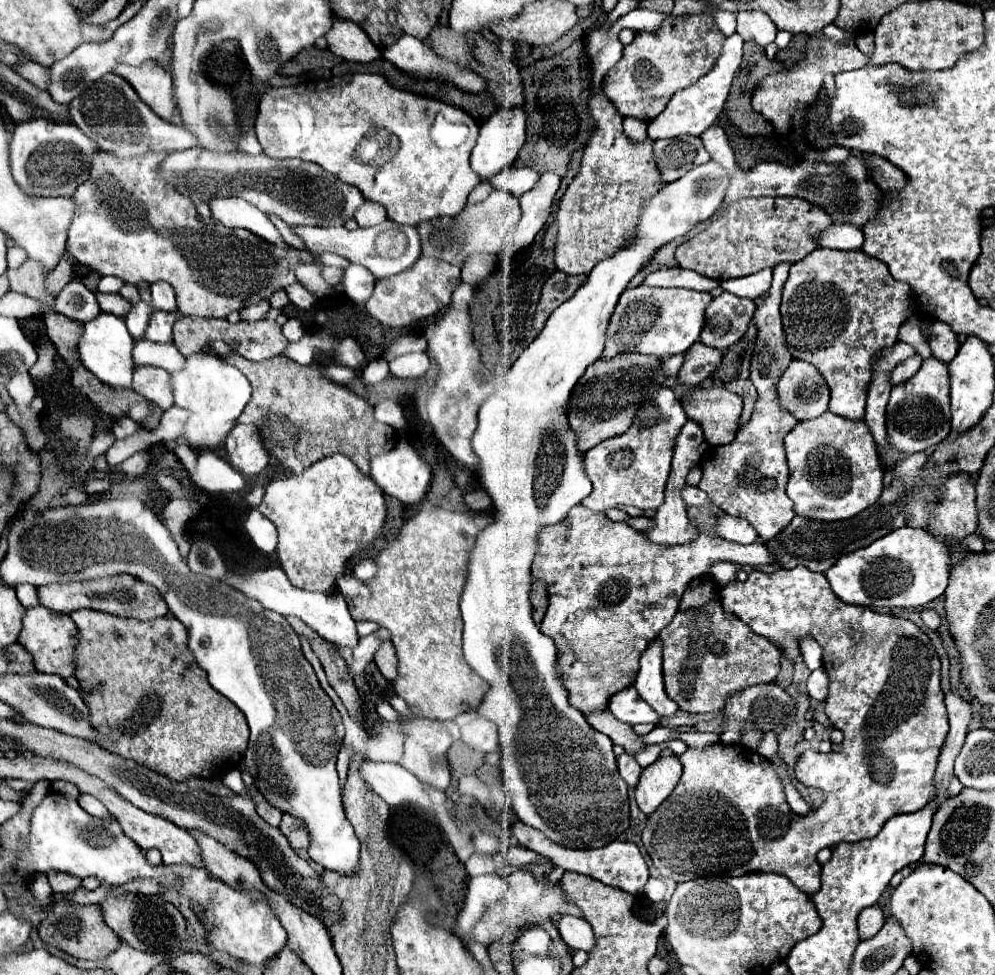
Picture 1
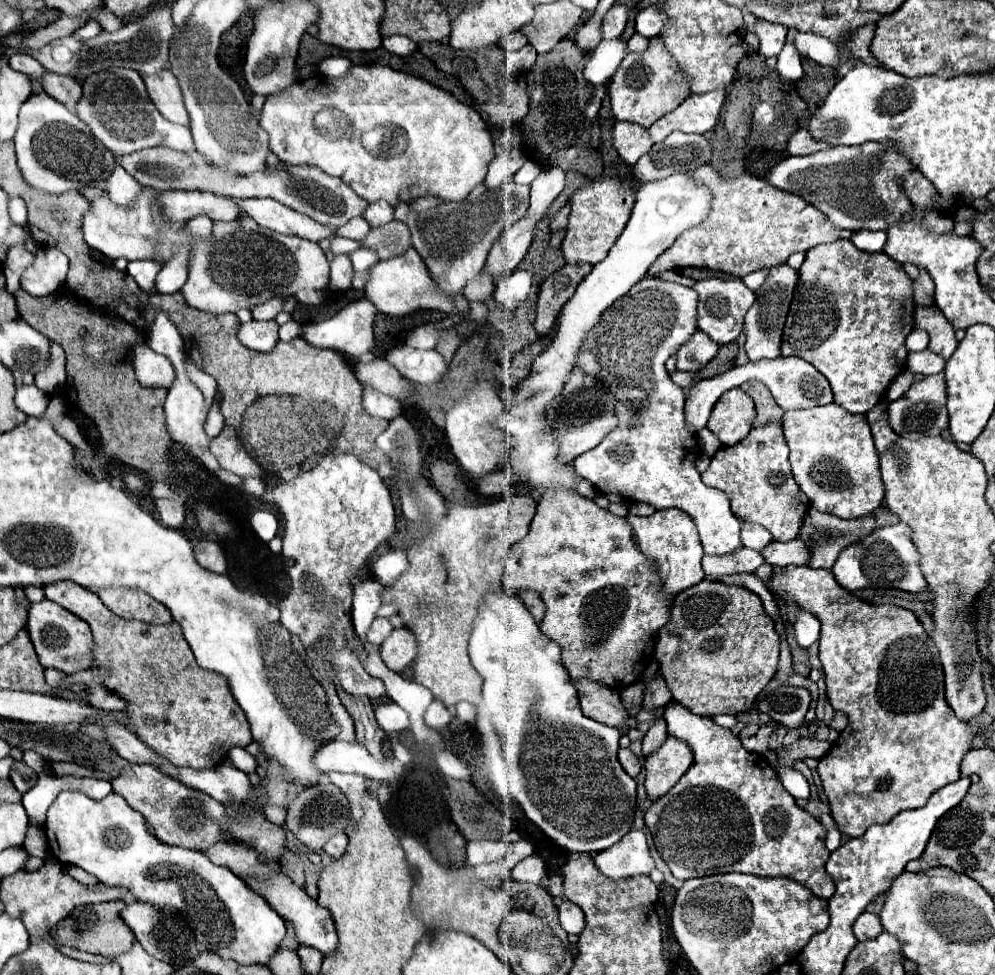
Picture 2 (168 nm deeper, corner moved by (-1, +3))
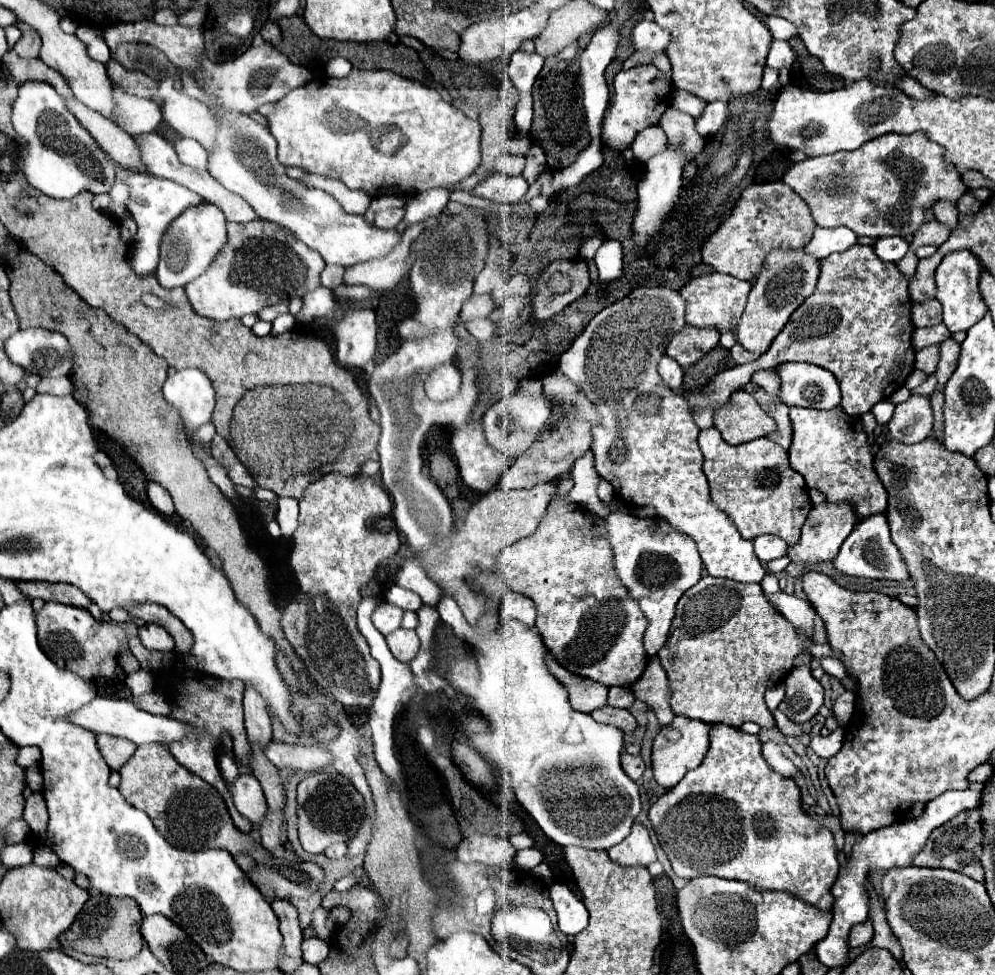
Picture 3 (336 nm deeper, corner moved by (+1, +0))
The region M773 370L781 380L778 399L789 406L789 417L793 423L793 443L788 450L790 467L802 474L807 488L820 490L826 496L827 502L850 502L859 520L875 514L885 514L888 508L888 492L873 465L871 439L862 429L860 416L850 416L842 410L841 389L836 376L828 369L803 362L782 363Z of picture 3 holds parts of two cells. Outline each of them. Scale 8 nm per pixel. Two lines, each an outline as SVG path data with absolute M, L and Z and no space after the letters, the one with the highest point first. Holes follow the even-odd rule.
M787 362L773 368L781 380L779 400L789 407L830 410L841 406L838 379L828 369L803 362Z
M795 406L789 407L789 417L793 423L790 467L802 474L807 488L820 490L829 503L850 502L859 520L885 514L888 492L874 468L871 439L862 429L860 416L847 415L841 406L830 410Z

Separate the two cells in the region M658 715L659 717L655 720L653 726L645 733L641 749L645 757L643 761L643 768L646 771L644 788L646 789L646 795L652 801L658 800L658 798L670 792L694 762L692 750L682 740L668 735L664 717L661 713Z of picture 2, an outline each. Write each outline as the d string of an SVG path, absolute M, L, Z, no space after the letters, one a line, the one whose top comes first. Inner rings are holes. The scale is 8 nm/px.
M658 714L659 717L653 723L650 730L648 730L642 739L642 754L644 757L650 756L656 750L662 747L665 740L668 739L667 725L664 721L663 715Z
M669 735L662 747L643 761L648 798L655 801L670 792L693 762L694 756L687 744Z

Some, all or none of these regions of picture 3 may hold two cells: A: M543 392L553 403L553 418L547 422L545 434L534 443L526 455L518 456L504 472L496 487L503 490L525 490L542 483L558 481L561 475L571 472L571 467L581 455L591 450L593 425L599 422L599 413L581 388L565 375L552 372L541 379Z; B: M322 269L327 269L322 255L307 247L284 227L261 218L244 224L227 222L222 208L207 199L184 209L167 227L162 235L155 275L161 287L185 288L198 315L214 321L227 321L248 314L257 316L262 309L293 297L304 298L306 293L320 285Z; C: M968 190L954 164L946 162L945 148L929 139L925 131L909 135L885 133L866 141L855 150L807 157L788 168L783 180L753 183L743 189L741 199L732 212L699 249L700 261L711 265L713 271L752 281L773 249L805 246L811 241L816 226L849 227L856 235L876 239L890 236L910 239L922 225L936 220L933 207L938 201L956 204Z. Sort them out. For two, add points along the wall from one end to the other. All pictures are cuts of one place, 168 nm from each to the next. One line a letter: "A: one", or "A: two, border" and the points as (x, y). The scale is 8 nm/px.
A: one
B: two, border (227, 222), (227, 241), (207, 269), (191, 280), (185, 287)
C: two, border (782, 182), (785, 182), (800, 197), (817, 225)

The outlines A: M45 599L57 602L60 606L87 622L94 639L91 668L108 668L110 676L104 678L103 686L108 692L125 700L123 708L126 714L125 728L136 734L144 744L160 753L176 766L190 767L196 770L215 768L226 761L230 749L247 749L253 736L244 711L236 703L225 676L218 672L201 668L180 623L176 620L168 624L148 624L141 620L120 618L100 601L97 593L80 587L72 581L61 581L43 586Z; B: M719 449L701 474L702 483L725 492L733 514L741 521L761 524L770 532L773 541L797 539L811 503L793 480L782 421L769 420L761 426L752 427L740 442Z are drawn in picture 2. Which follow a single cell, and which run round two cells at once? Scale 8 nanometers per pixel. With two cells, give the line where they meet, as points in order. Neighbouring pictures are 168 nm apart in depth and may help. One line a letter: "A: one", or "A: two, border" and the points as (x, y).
A: one
B: one

